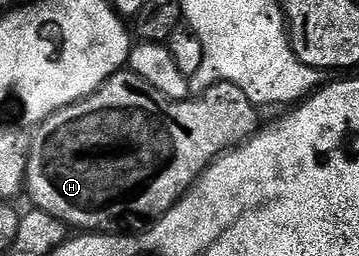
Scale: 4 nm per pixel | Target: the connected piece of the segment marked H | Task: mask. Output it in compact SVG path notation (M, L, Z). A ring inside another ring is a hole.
M124 70L116 76L110 76L98 90L86 96L84 100L65 106L54 112L49 118L45 118L43 123L34 129L31 136L31 149L27 152L26 199L31 199L30 203L45 214L53 214L53 218L60 220L68 229L82 230L87 234L114 233L116 230L122 229L119 228L122 224L133 223L135 216L139 220L151 222L165 215L198 182L203 171L217 157L222 156L228 148L242 144L250 136L255 135L261 127L260 109L251 103L251 99L245 94L245 90L241 90L241 86L233 86L233 82L218 80L213 86L206 88L204 92L192 95L190 97L192 100L175 100L172 104L170 98L165 93L158 92L157 89L158 87L155 84L143 81L138 74Z

